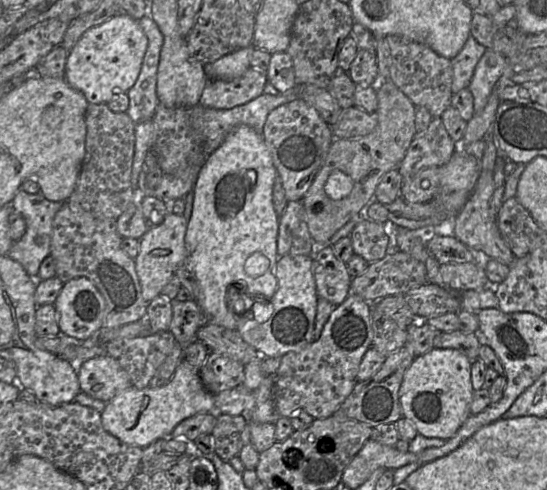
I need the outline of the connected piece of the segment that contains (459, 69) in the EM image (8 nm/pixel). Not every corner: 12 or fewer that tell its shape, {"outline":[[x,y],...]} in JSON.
{"outline":[[470,35],[451,59],[453,94],[469,87],[486,48]]}

